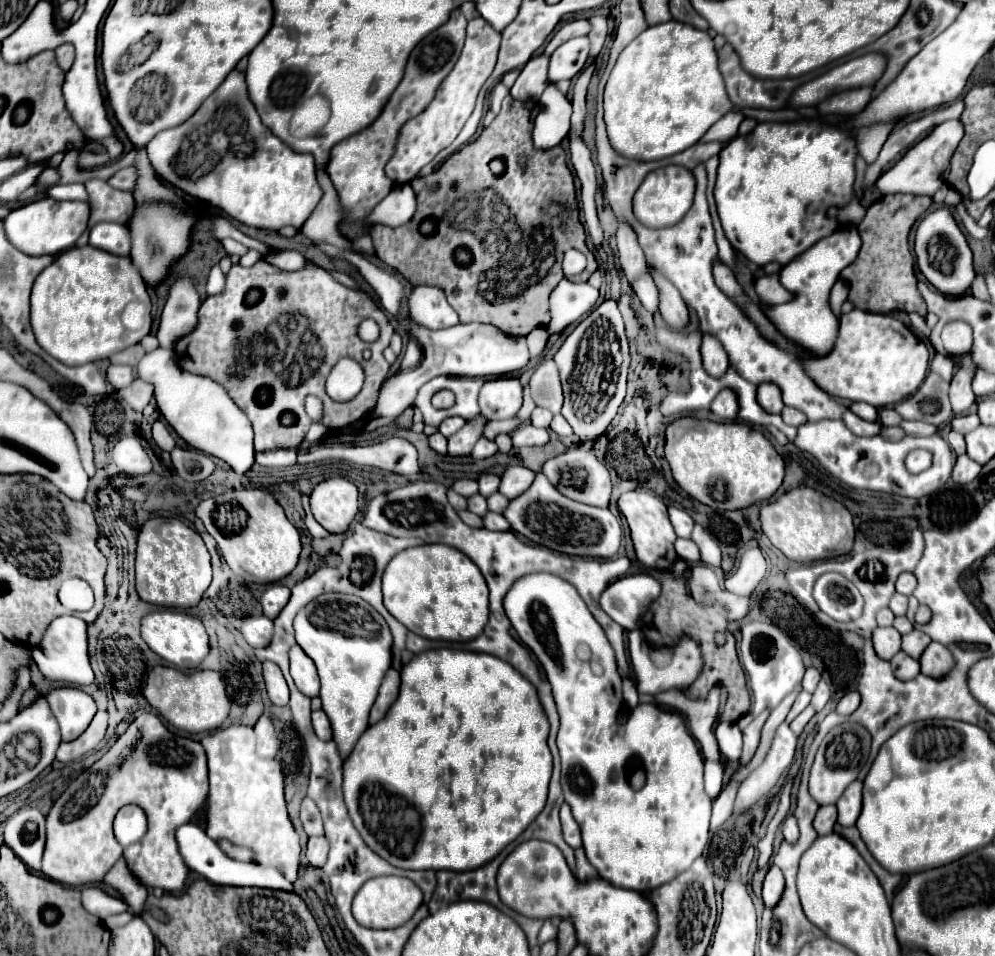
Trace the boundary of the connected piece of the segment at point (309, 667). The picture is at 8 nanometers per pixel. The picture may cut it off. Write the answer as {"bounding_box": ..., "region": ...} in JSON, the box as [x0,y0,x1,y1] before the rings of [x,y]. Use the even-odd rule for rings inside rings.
{"bounding_box":[290,645,320,697],"region":[[[298,645],[290,649],[290,675],[296,683],[296,687],[306,695],[306,697],[316,697],[320,691],[320,679],[316,673],[314,661],[302,653]]]}

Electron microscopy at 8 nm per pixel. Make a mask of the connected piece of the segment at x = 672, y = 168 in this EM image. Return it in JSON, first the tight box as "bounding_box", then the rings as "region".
{"bounding_box":[634,165,696,229],"region":[[[668,165],[668,167],[656,169],[648,173],[648,177],[644,179],[644,183],[638,187],[634,195],[634,215],[646,227],[652,227],[652,229],[670,227],[678,223],[686,215],[686,211],[692,207],[694,189],[696,189],[696,179],[690,169],[682,165]]]}

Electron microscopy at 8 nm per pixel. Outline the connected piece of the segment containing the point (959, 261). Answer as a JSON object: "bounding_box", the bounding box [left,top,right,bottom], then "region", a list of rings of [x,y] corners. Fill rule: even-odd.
{"bounding_box":[914,207,976,297],"region":[[[940,207],[940,209],[928,213],[920,221],[920,225],[916,227],[914,251],[916,251],[918,269],[922,271],[922,275],[930,281],[930,285],[938,293],[946,293],[952,297],[960,297],[962,293],[968,293],[968,289],[976,277],[974,267],[972,267],[972,251],[948,207]]]}

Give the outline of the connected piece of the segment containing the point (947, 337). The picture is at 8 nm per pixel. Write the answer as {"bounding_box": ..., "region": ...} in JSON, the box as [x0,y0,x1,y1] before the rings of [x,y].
{"bounding_box":[941,321,973,355],"region":[[[952,321],[944,326],[941,333],[944,349],[952,355],[970,353],[973,345],[973,330],[964,321]]]}

